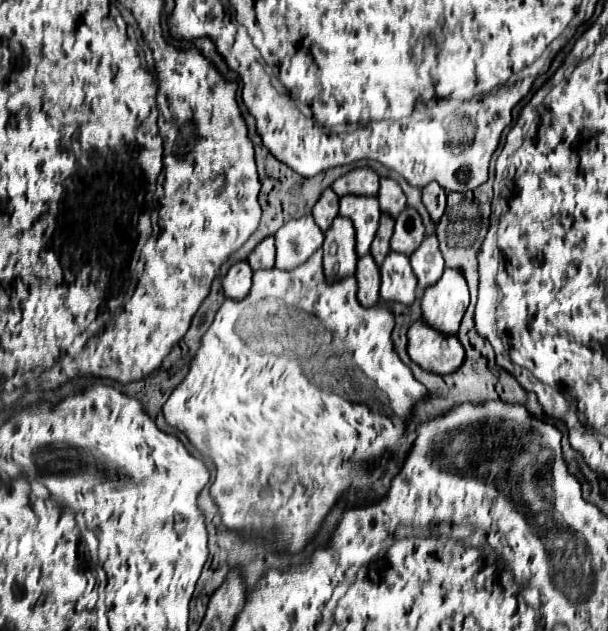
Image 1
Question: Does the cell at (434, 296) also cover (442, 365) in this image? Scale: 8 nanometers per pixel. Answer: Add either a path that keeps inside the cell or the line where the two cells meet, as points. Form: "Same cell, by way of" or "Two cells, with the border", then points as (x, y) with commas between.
Two cells, with the border (422, 318), (427, 325), (437, 329), (439, 333), (443, 333), (443, 335), (456, 335)

